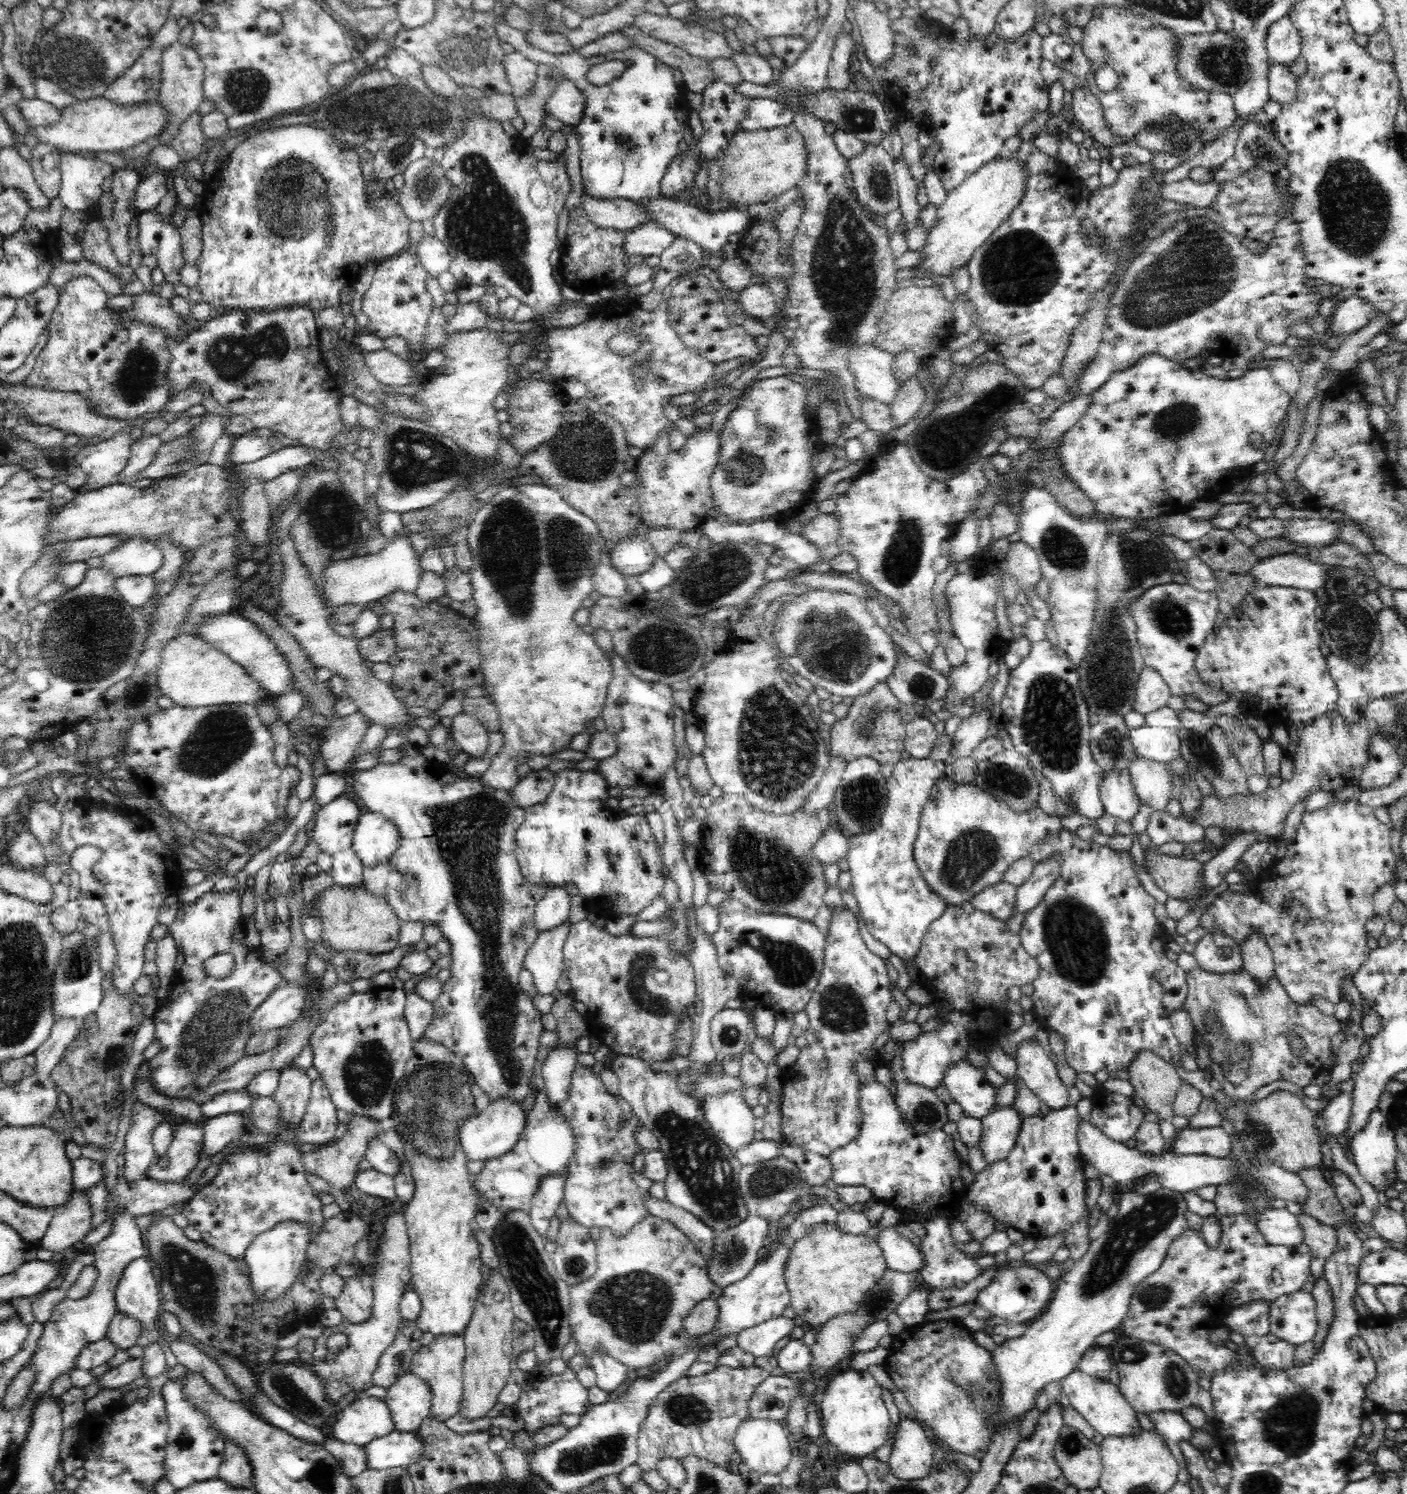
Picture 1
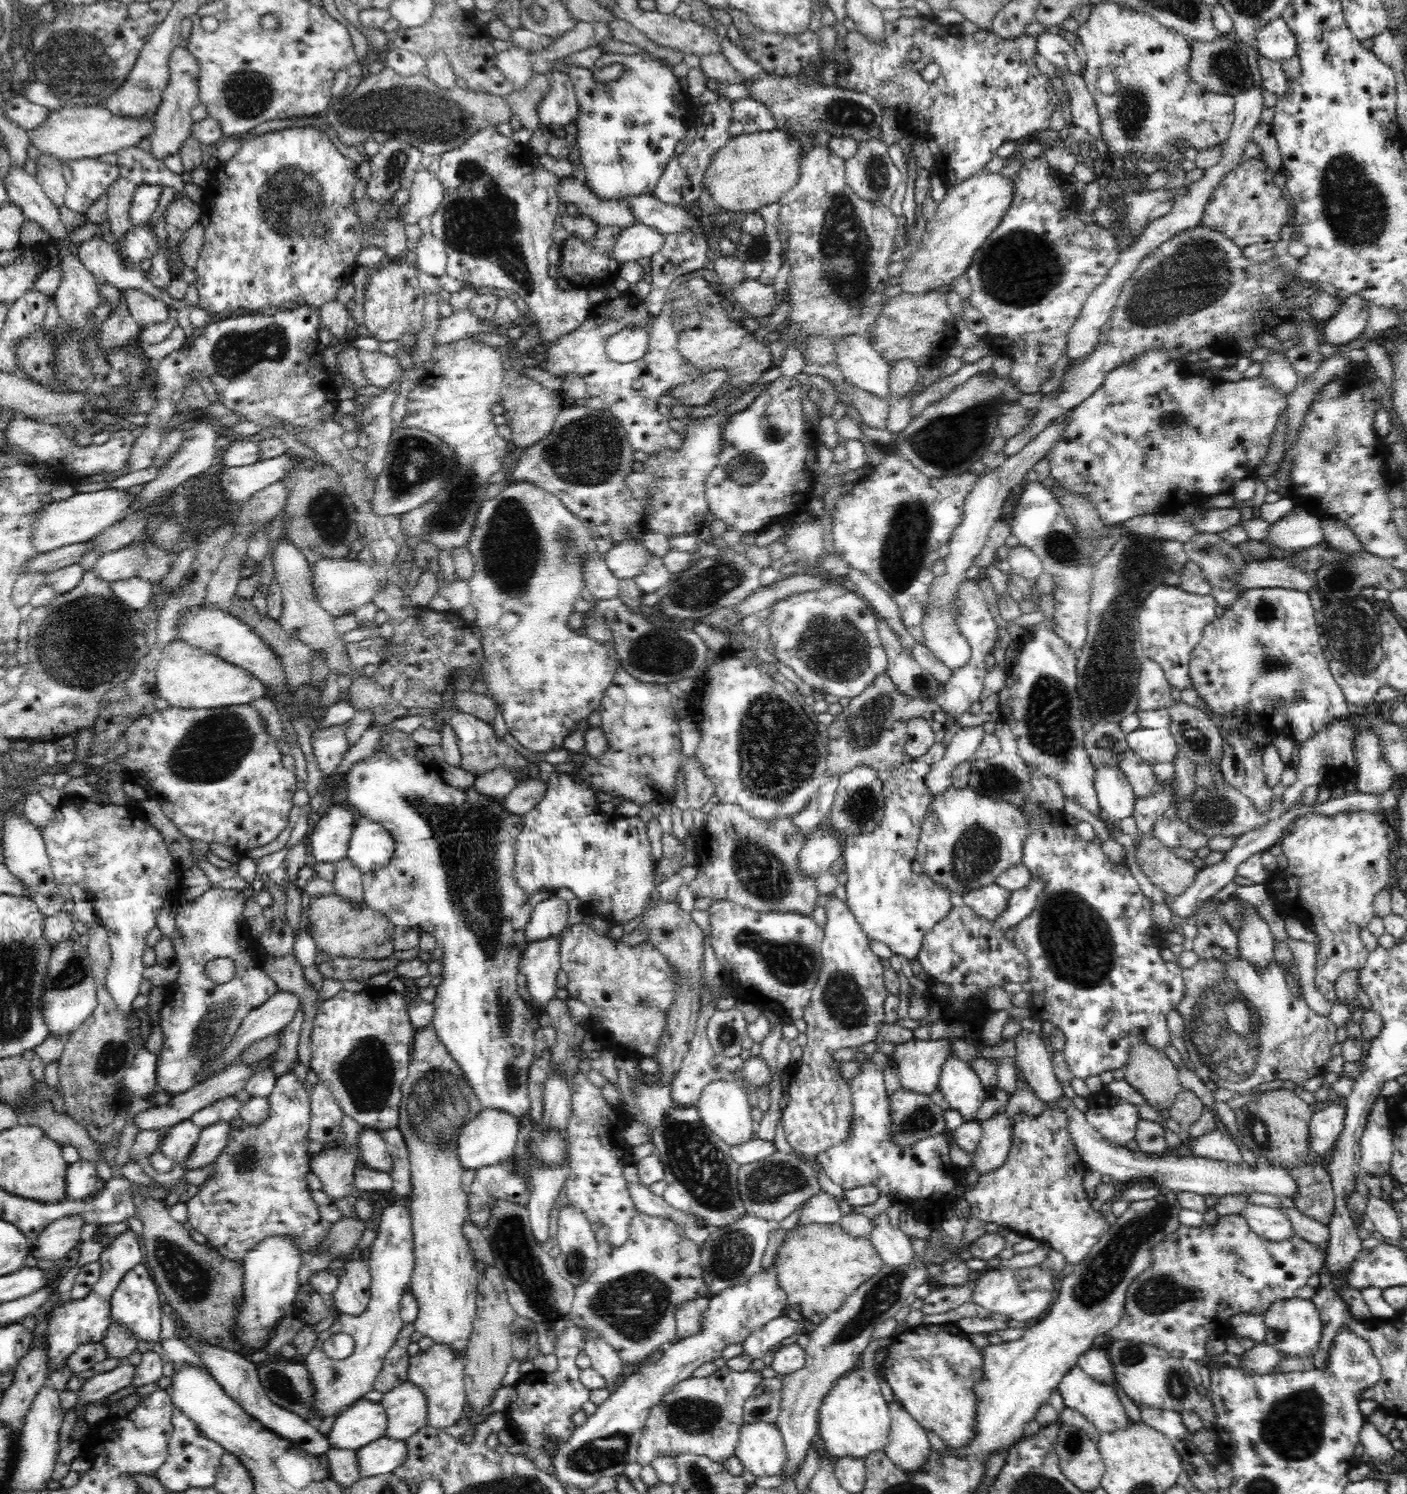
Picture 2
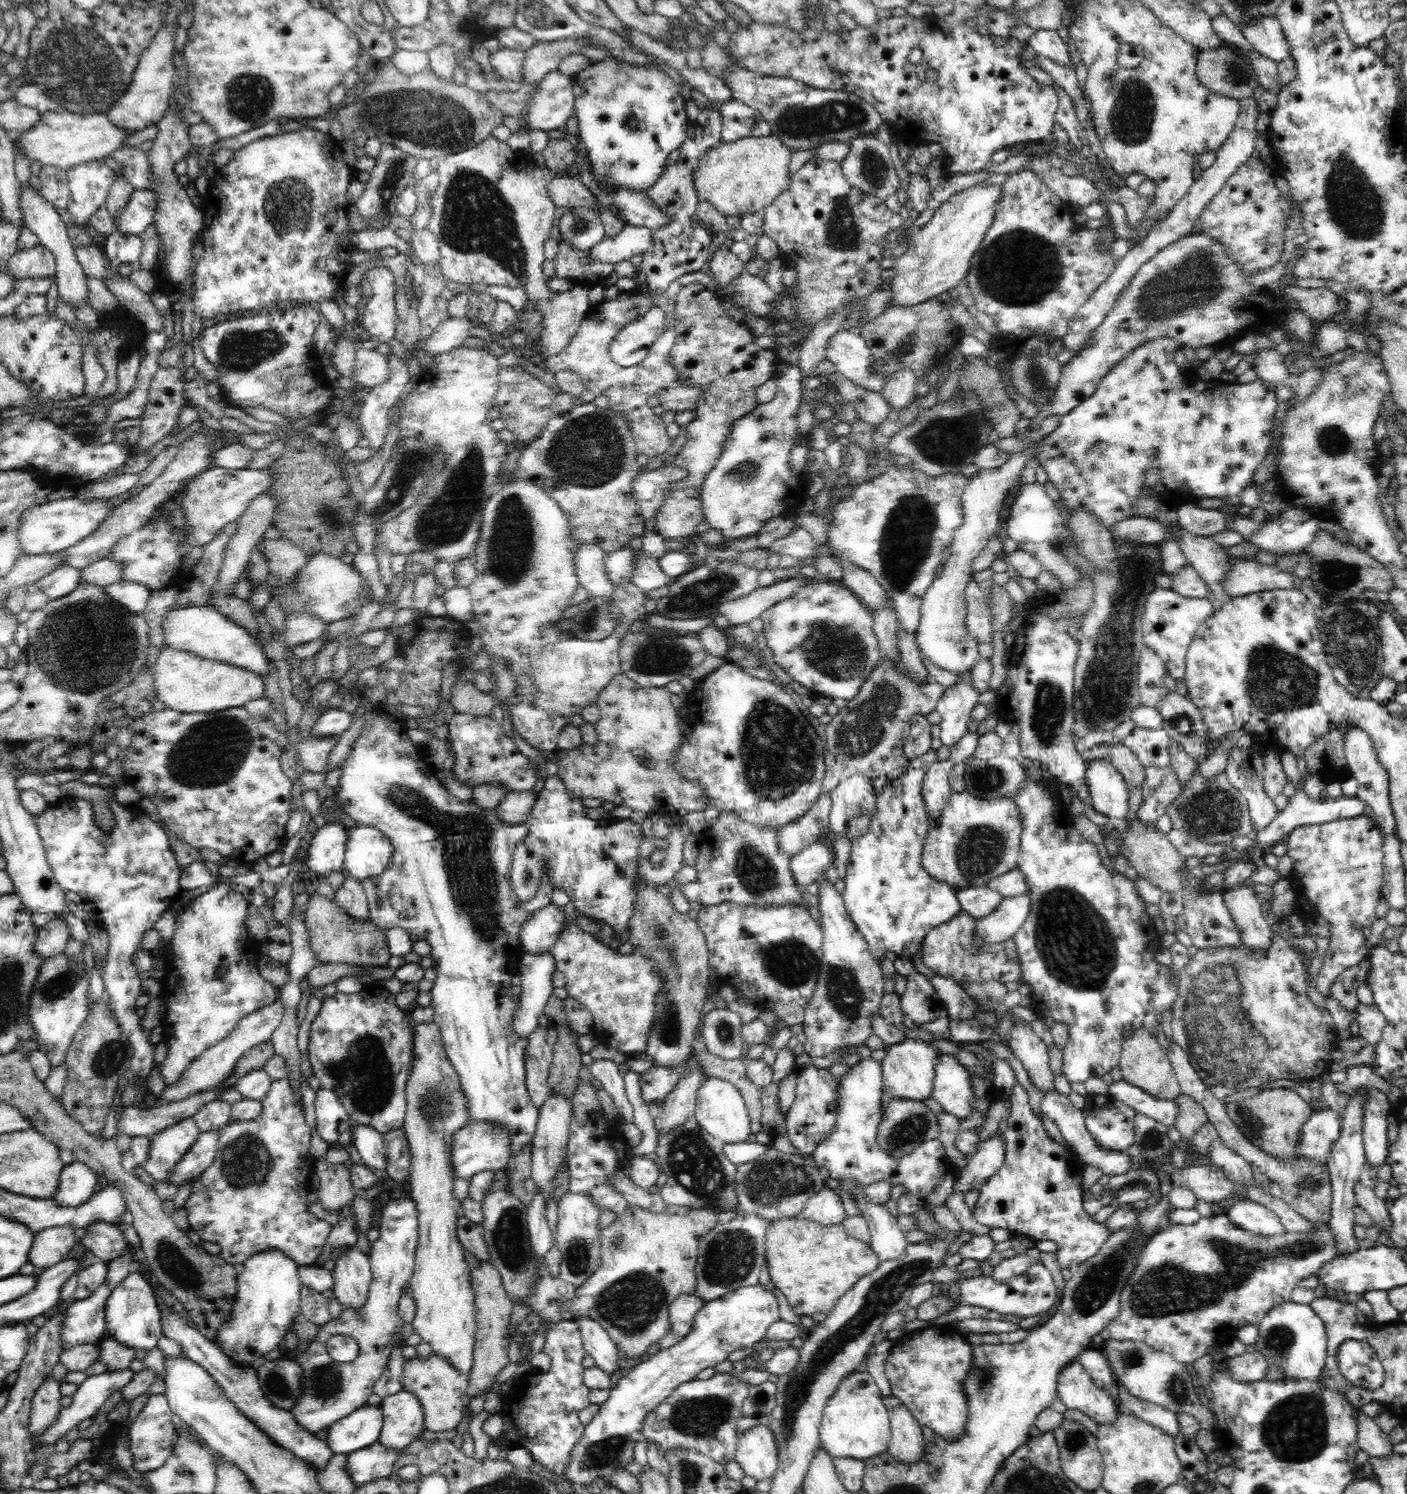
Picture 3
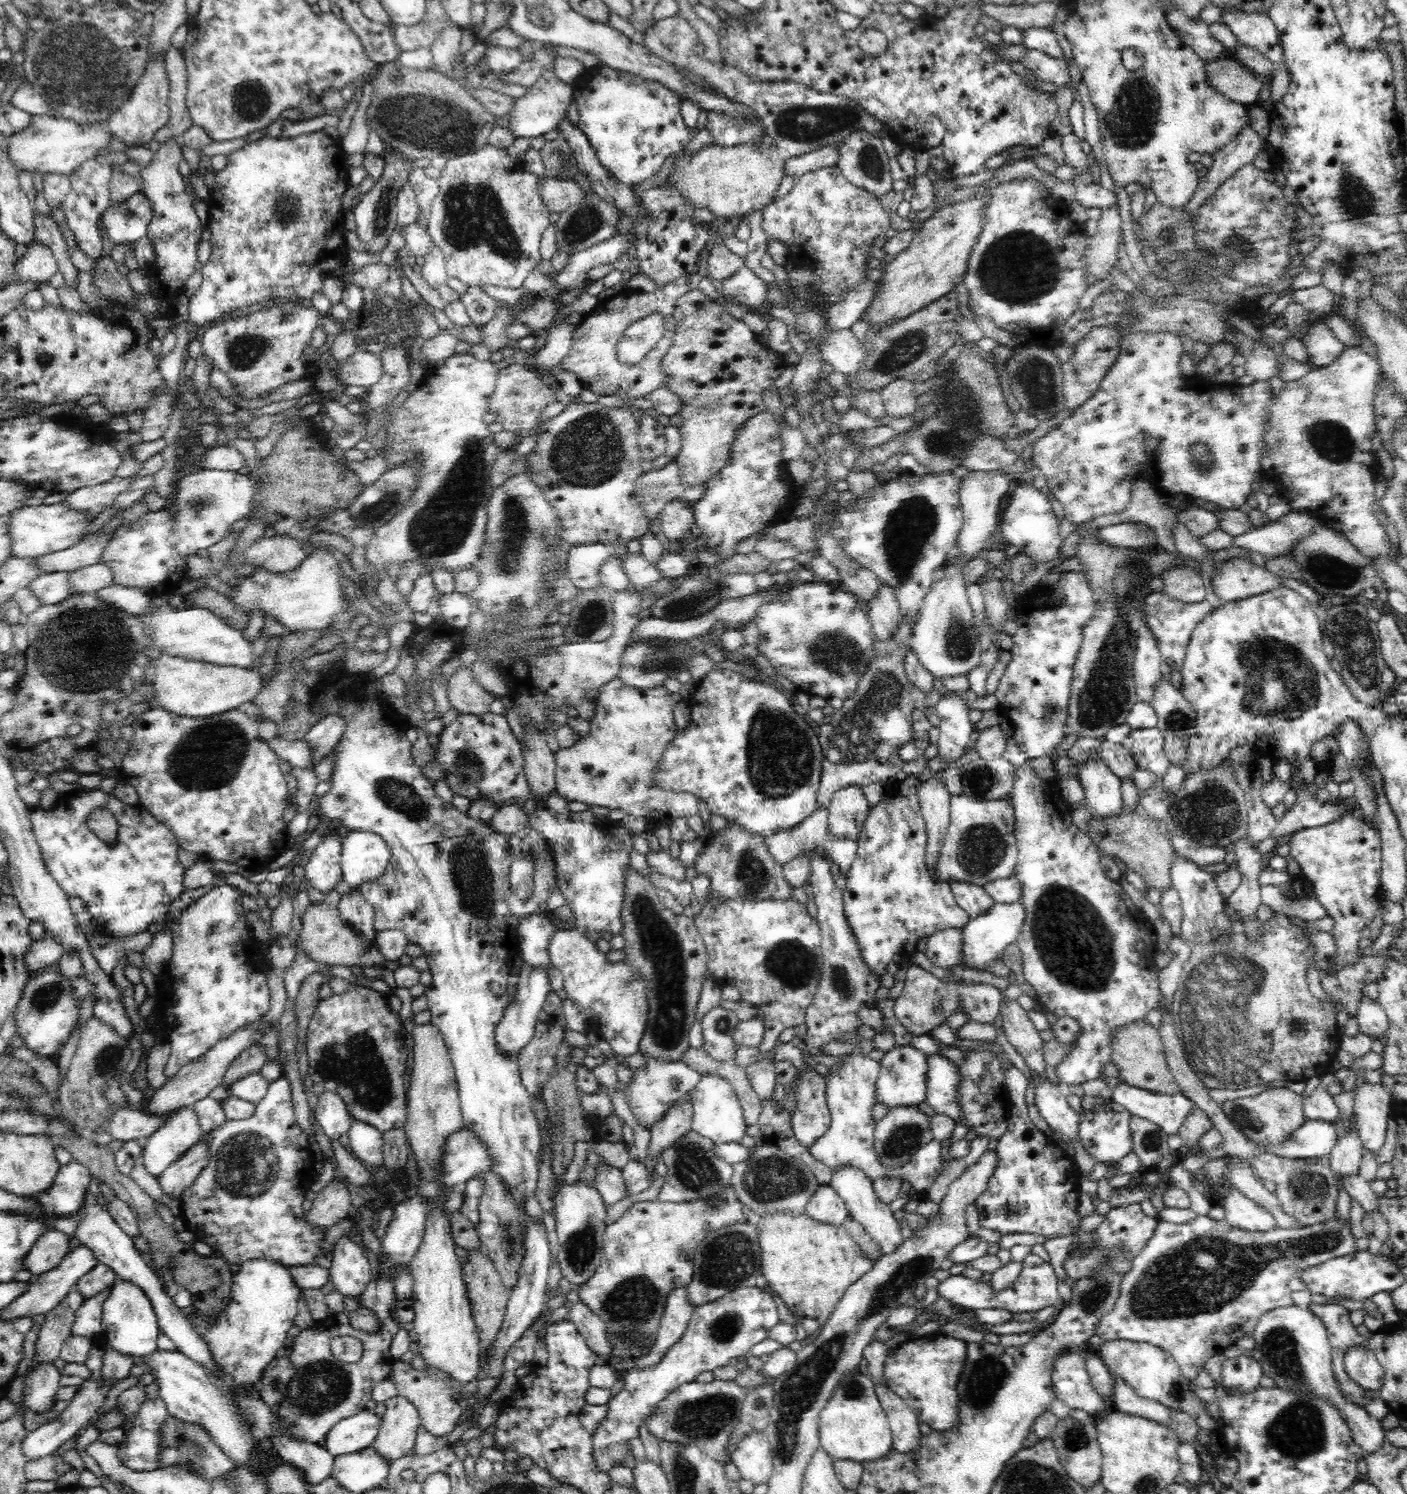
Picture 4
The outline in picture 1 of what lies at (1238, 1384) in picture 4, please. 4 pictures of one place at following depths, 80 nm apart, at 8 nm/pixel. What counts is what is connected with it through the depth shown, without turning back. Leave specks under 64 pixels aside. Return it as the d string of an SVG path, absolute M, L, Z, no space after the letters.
M1268 1333L1252 1348L1254 1366L1261 1369L1290 1369L1294 1367L1296 1345Z

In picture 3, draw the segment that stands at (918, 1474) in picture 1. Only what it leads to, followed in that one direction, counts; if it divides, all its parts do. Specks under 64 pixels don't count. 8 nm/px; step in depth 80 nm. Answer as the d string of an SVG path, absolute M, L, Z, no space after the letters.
M893 1394L884 1396L884 1405L888 1409L891 1423L891 1438L887 1452L892 1459L901 1464L914 1464L925 1454L927 1440L908 1407L900 1403Z

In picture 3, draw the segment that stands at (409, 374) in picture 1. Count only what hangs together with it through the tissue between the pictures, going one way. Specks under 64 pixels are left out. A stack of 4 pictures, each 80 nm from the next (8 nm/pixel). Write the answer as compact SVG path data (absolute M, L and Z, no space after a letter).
M358 346L352 379L358 382L359 388L366 387L368 389L386 382L388 380L386 355Z

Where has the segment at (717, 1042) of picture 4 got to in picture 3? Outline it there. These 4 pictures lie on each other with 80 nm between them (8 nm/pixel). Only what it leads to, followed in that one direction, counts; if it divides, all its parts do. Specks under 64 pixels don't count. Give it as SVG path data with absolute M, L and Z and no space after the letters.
M722 1008L708 1012L702 1022L702 1038L710 1053L723 1060L738 1060L742 1054L742 1028L738 1013Z

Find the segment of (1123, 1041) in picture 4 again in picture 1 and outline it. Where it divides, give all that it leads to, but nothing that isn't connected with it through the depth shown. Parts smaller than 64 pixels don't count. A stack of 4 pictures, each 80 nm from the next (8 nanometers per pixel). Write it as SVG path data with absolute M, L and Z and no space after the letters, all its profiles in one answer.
M1142 1050L1134 1057L1127 1070L1135 1094L1144 1100L1152 1119L1170 1120L1174 1116L1177 1090L1184 1081L1176 1068L1149 1050Z

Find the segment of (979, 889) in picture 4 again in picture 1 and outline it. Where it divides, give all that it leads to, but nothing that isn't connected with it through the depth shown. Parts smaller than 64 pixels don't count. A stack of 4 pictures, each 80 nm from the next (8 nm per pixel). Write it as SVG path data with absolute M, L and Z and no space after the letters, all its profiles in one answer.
M1002 881L994 884L994 886L984 888L982 892L978 892L974 898L970 898L970 903L976 909L990 913L996 919L1007 921L1014 914L1016 892L1016 885Z

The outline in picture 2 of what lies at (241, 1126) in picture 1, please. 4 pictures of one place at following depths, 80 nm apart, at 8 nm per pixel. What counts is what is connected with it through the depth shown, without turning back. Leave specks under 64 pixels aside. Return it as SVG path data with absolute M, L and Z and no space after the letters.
M218 1121L204 1127L192 1154L190 1154L190 1158L186 1160L186 1166L184 1166L186 1171L214 1163L224 1146L226 1146L234 1124L235 1121Z

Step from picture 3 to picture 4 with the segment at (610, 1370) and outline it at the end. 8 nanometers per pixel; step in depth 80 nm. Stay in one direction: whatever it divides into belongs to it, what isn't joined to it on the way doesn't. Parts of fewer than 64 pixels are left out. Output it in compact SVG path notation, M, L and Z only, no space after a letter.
M582 1300L570 1307L567 1318L576 1325L588 1348L597 1354L598 1359L603 1358L609 1361L612 1356L609 1332L606 1331L603 1320L581 1302Z

